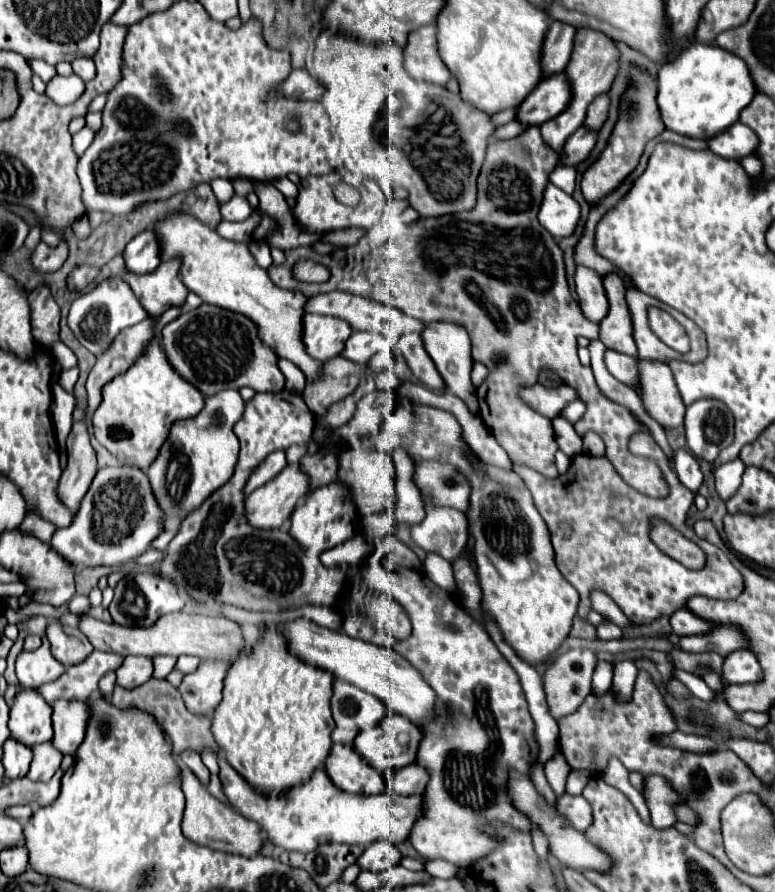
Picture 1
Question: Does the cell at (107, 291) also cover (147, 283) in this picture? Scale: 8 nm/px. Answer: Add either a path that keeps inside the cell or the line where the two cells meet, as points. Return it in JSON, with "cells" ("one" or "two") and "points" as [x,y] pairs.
{"cells":"two","points":[[120,276],[130,286],[136,298],[144,307],[144,310],[148,312],[149,317]]}

